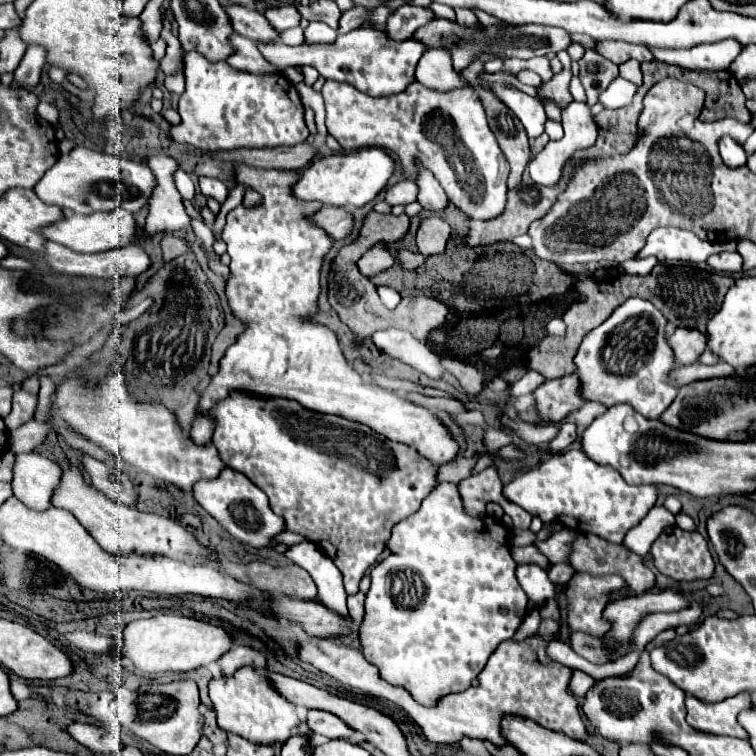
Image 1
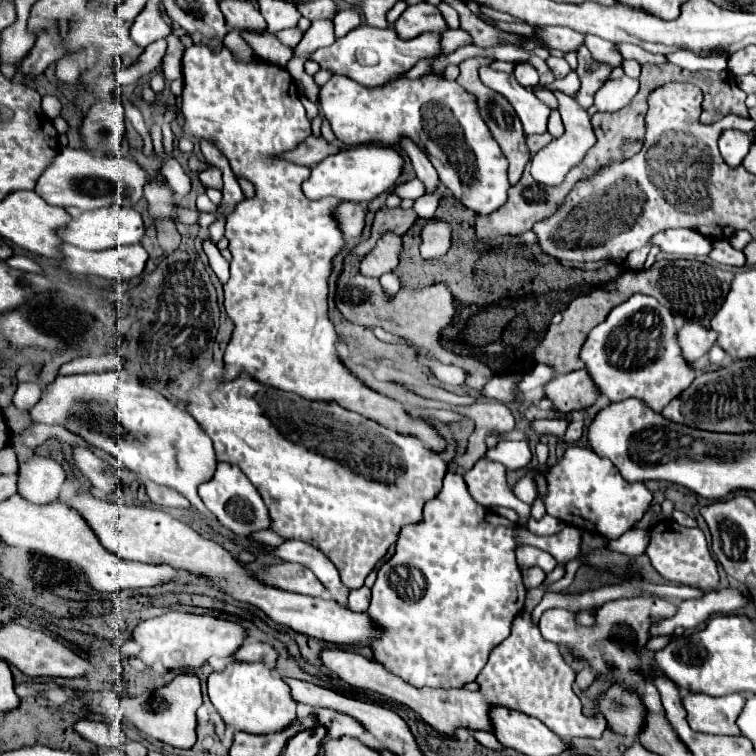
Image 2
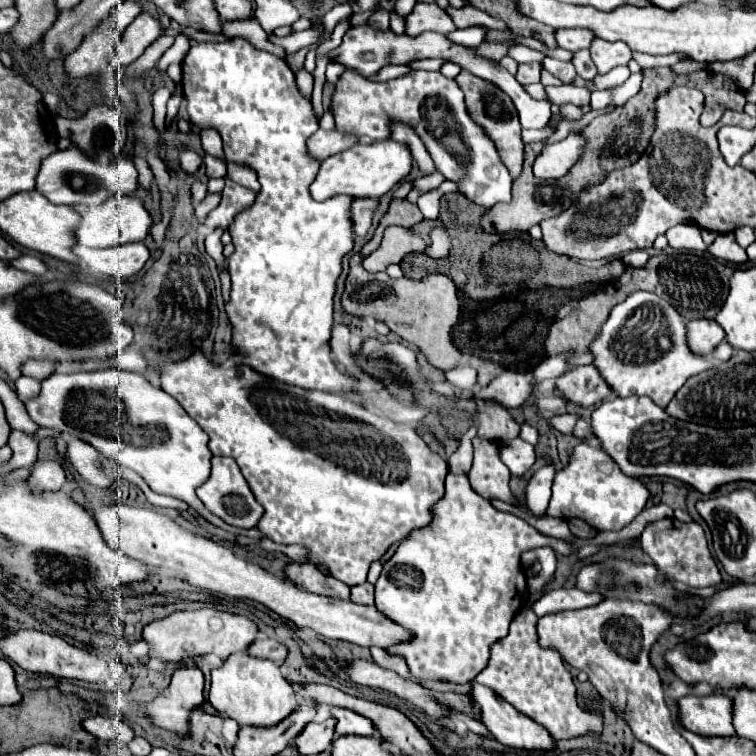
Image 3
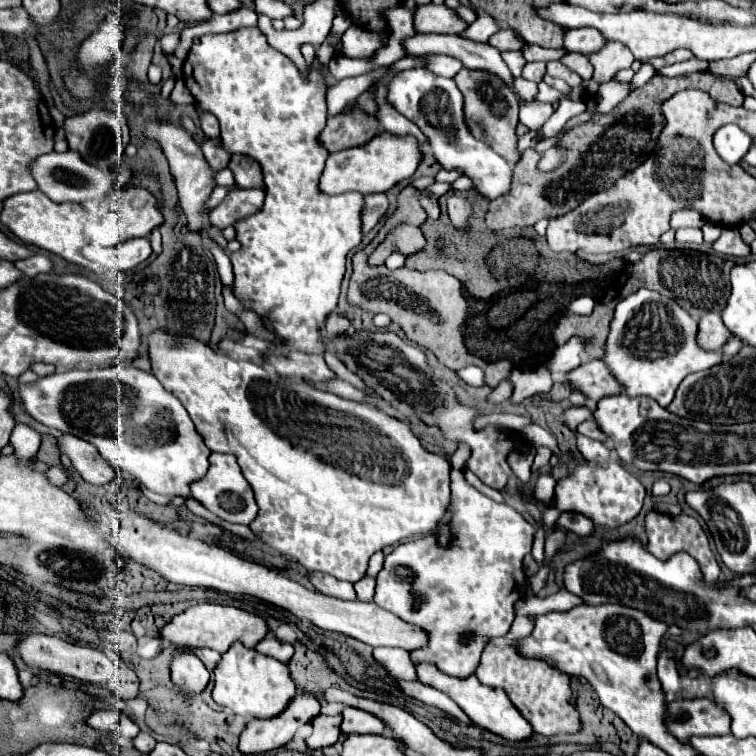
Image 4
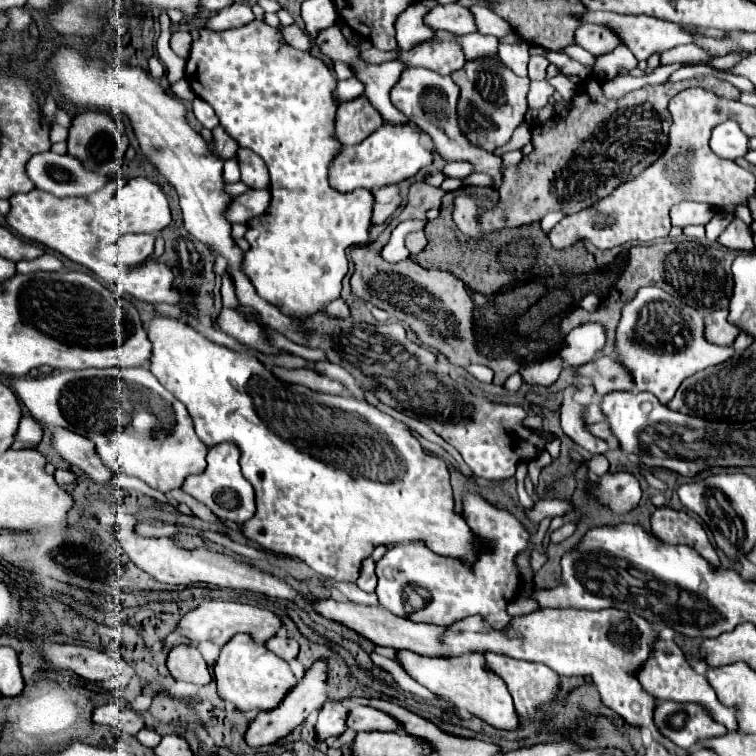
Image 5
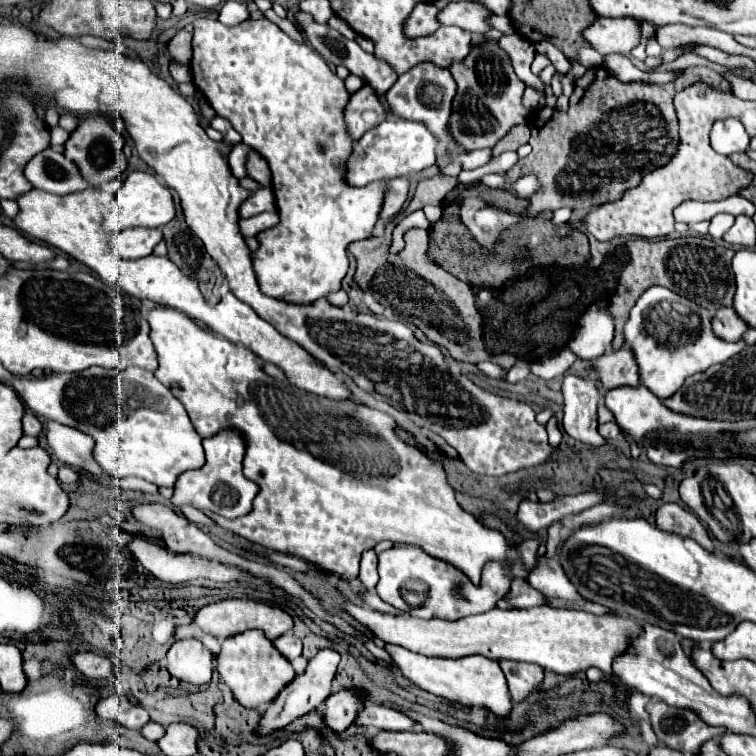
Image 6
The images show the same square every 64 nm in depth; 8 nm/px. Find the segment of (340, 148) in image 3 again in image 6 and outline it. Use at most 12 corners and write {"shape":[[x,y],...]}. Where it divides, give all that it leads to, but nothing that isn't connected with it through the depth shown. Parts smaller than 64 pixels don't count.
{"shape":[[368,84],[350,96],[344,118],[350,136],[386,120],[386,108]]}

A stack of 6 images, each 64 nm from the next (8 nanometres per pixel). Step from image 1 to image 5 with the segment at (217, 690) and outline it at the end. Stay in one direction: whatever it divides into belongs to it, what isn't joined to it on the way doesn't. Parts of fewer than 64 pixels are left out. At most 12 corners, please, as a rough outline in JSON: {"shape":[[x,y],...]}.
{"shape":[[236,634],[214,674],[242,712],[272,710],[298,684],[288,662]]}

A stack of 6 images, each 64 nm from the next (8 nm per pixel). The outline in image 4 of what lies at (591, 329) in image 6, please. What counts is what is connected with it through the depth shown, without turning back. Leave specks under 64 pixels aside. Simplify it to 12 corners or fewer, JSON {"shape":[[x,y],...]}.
{"shape":[[574,336],[548,362],[554,376],[588,360],[586,338]]}

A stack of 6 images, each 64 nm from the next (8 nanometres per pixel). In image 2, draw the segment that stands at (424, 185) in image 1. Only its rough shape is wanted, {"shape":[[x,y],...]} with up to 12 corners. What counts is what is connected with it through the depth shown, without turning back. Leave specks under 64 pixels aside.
{"shape":[[400,138],[400,150],[412,160],[426,192],[438,188],[438,174],[426,152],[412,140]]}

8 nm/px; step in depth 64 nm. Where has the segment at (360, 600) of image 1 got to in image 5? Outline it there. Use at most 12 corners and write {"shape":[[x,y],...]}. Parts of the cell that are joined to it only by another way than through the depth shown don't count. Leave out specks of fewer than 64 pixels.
{"shape":[[372,558],[364,560],[358,588],[374,592],[376,588],[376,564]]}

